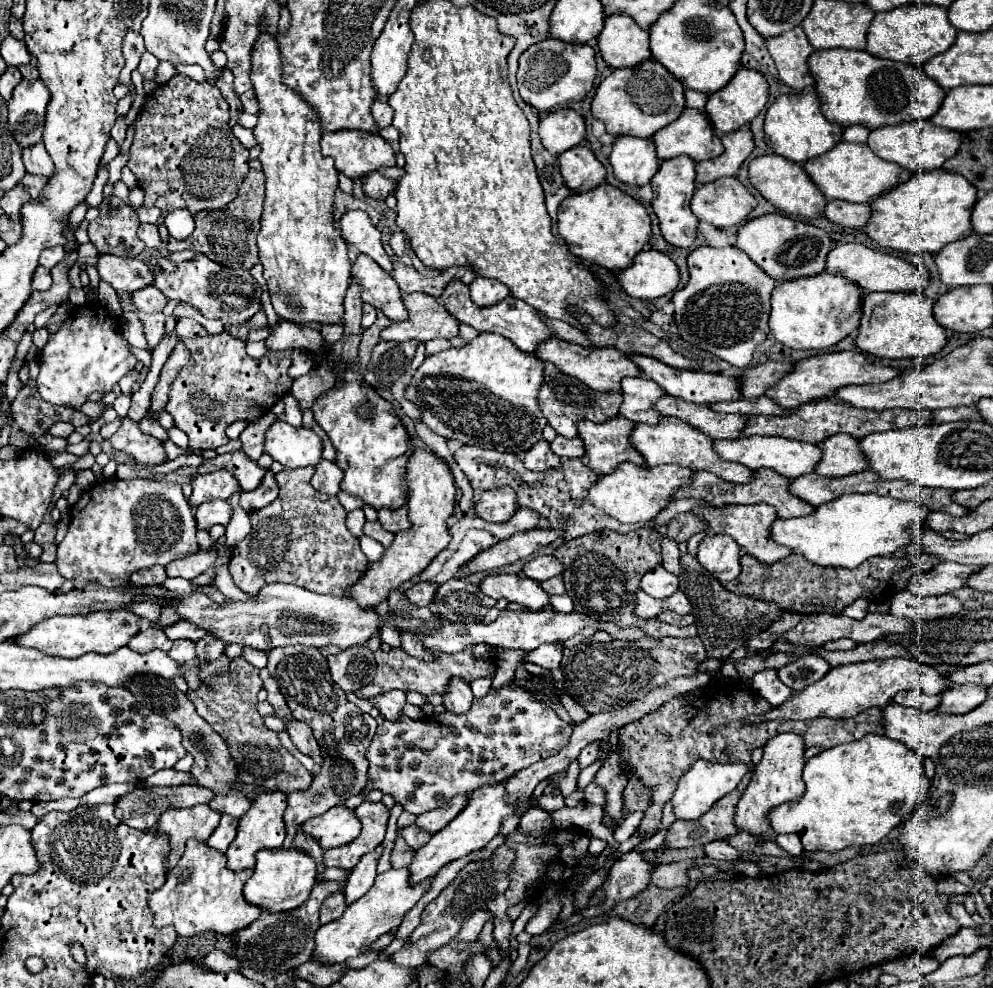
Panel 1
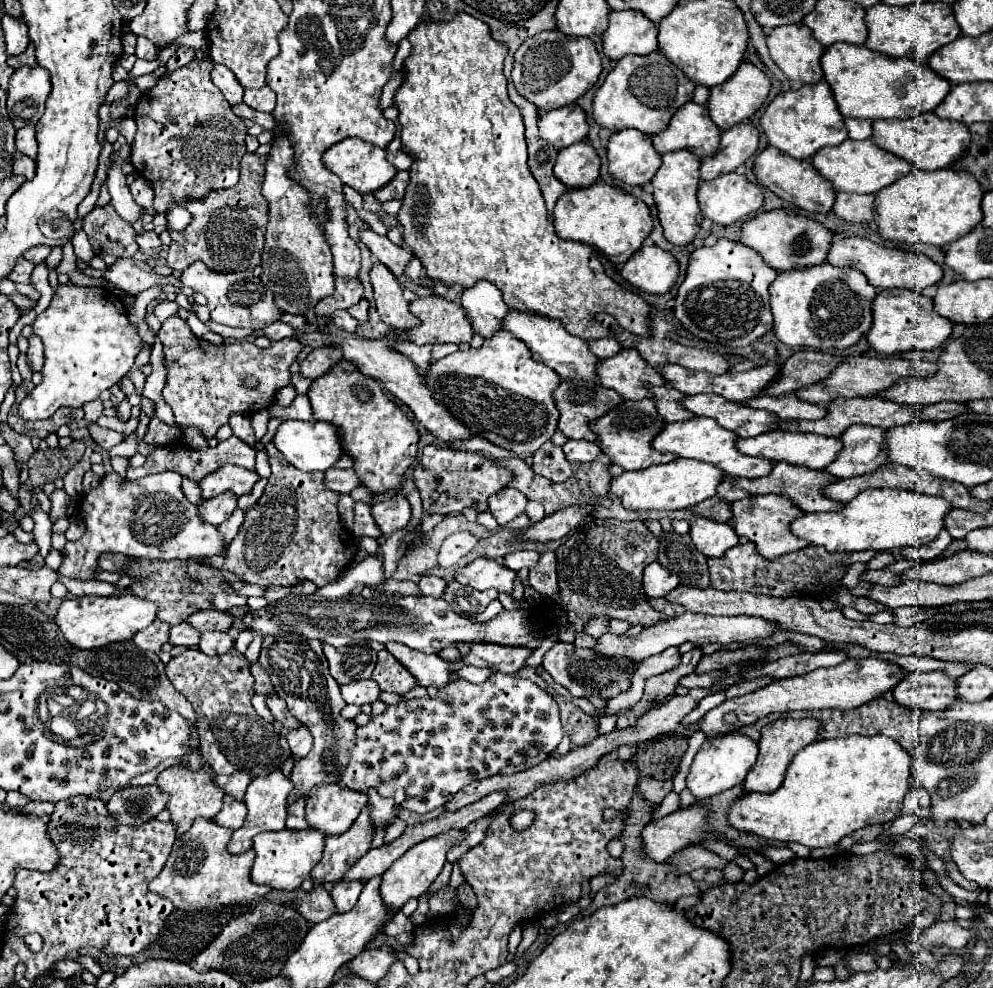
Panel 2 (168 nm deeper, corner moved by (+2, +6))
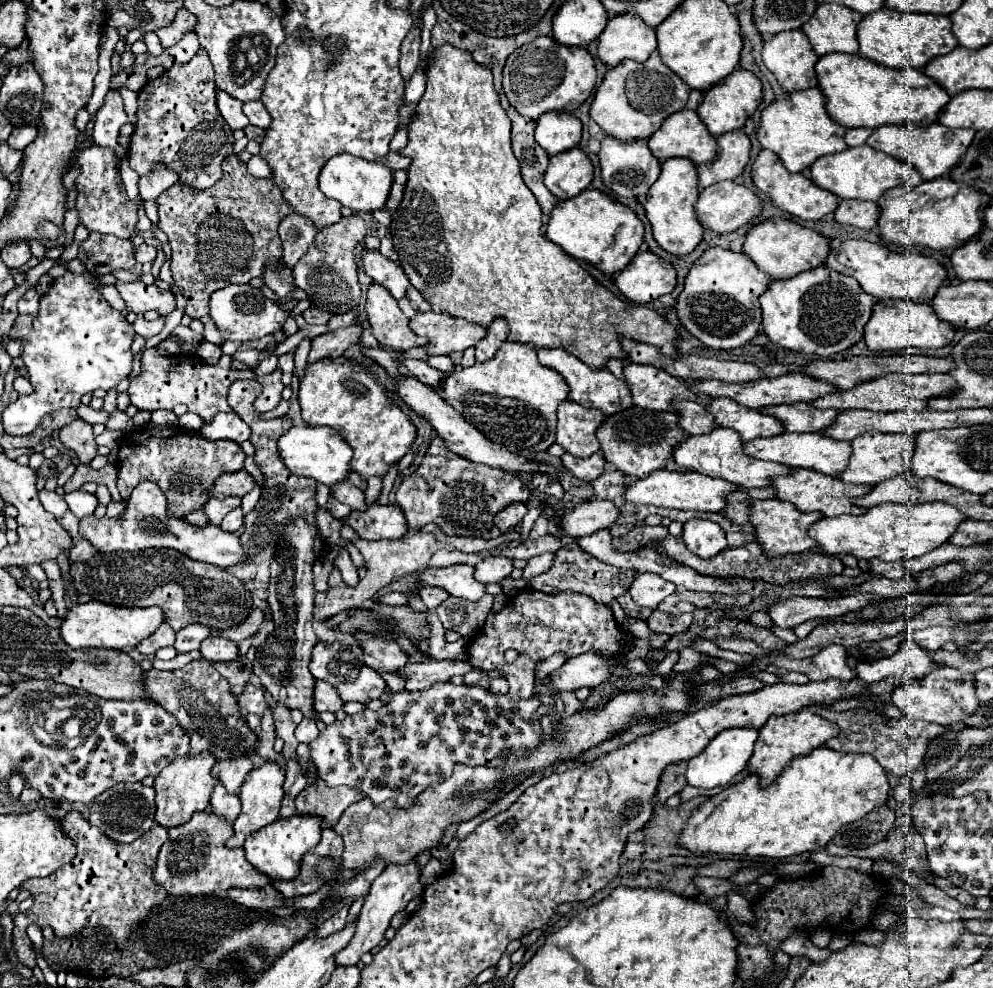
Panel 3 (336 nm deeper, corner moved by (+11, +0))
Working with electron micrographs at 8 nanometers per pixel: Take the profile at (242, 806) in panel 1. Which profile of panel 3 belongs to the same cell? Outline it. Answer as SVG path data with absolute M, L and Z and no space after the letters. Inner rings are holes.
M237 758L237 760L223 760L223 762L217 762L213 766L215 770L215 778L225 786L227 792L235 792L239 794L241 786L243 786L243 780L245 776L249 774L251 770L251 760L249 758Z

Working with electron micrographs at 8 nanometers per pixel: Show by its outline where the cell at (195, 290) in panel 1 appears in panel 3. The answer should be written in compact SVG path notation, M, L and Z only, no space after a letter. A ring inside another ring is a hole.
M229 284L217 292L213 292L209 300L211 318L221 332L223 340L231 342L249 342L255 338L263 338L267 334L273 334L275 330L283 328L289 312L281 310L273 300L269 300L259 288L253 288L249 284Z

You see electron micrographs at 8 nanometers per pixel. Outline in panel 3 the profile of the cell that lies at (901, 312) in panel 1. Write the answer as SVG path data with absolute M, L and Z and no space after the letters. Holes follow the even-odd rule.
M879 300L873 306L869 324L865 326L865 342L871 352L895 352L903 348L941 348L953 340L953 326L937 318L929 304L905 302L905 300Z

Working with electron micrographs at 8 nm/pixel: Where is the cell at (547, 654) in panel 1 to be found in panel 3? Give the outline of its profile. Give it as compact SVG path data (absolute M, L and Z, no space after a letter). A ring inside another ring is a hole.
M423 656L419 662L409 662L401 674L407 678L405 690L425 690L433 686L435 682L447 682L451 676L463 676L467 672L475 670L473 664L467 660L435 660L431 656Z

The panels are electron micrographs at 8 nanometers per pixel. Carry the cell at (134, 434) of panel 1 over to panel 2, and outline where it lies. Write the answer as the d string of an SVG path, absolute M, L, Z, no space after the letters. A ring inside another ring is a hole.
M88 424L88 432L90 432L90 438L102 448L102 450L110 450L112 446L120 444L122 442L122 434L120 432L114 432L110 428L100 428L98 424Z

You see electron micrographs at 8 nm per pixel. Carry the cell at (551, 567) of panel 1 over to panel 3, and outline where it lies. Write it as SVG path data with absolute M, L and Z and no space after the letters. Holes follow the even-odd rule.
M489 556L475 566L475 578L479 582L501 582L513 572L513 560L505 556Z

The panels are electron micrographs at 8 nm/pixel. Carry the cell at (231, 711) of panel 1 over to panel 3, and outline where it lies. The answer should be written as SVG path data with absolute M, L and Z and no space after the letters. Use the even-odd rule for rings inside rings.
M193 660L187 666L171 672L151 668L145 672L147 694L171 712L181 728L191 736L189 754L197 756L201 752L211 752L215 760L231 760L233 756L249 756L259 762L257 746L259 738L249 728L245 716L237 708L237 698L231 692L231 684L213 668L213 662Z

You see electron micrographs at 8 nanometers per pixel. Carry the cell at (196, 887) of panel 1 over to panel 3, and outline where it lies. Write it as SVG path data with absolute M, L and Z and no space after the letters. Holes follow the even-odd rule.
M195 812L187 824L177 828L169 828L169 840L161 846L157 856L157 866L153 872L153 880L167 890L169 896L207 896L207 894L225 894L231 888L263 888L271 880L257 872L247 860L243 848L227 848L225 842L233 836L233 826L223 818L217 818L211 812Z

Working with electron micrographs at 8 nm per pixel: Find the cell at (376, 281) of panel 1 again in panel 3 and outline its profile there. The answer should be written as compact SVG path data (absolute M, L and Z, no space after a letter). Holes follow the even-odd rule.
M371 284L367 290L365 314L381 346L393 350L407 350L413 346L425 346L427 340L419 338L409 328L409 318L397 306L397 300L381 286Z

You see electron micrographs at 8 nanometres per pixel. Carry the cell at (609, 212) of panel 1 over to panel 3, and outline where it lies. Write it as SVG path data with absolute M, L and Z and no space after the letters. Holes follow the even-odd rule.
M587 188L579 196L563 200L553 208L547 224L547 238L559 244L569 256L585 260L607 274L615 274L631 262L643 244L643 222L629 206L611 200L601 190Z

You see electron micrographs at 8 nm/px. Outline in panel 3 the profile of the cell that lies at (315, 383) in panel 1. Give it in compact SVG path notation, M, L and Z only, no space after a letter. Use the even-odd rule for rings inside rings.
M349 326L341 330L331 330L327 334L321 334L311 340L311 352L309 352L309 364L319 362L321 358L339 358L343 350L347 350L349 344L359 342L361 326Z

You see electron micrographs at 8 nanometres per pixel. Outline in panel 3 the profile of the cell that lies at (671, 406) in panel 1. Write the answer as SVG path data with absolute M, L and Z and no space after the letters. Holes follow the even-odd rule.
M713 398L705 410L713 414L717 426L737 430L743 442L749 442L759 436L777 436L783 432L781 422L777 422L773 416L765 416L759 410L739 406L729 398Z

